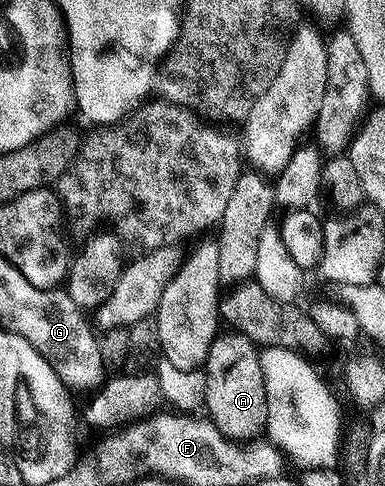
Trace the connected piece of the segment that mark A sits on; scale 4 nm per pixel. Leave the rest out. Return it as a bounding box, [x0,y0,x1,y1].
[202,330,268,442]

